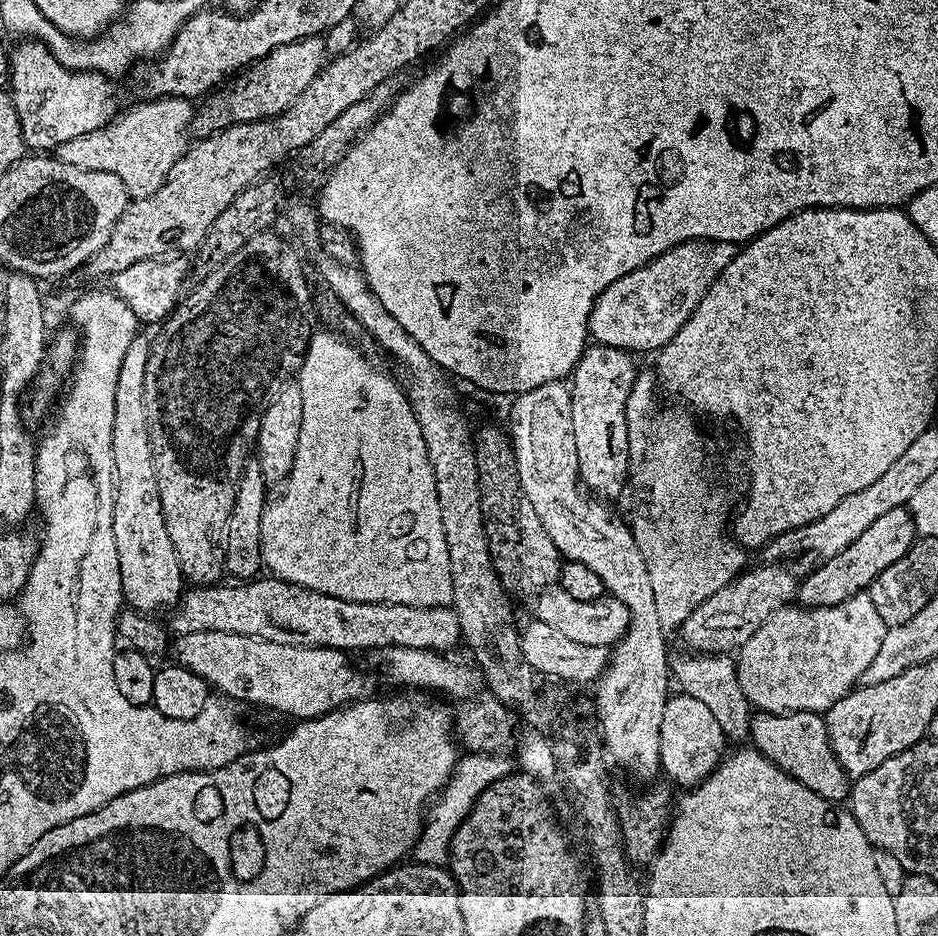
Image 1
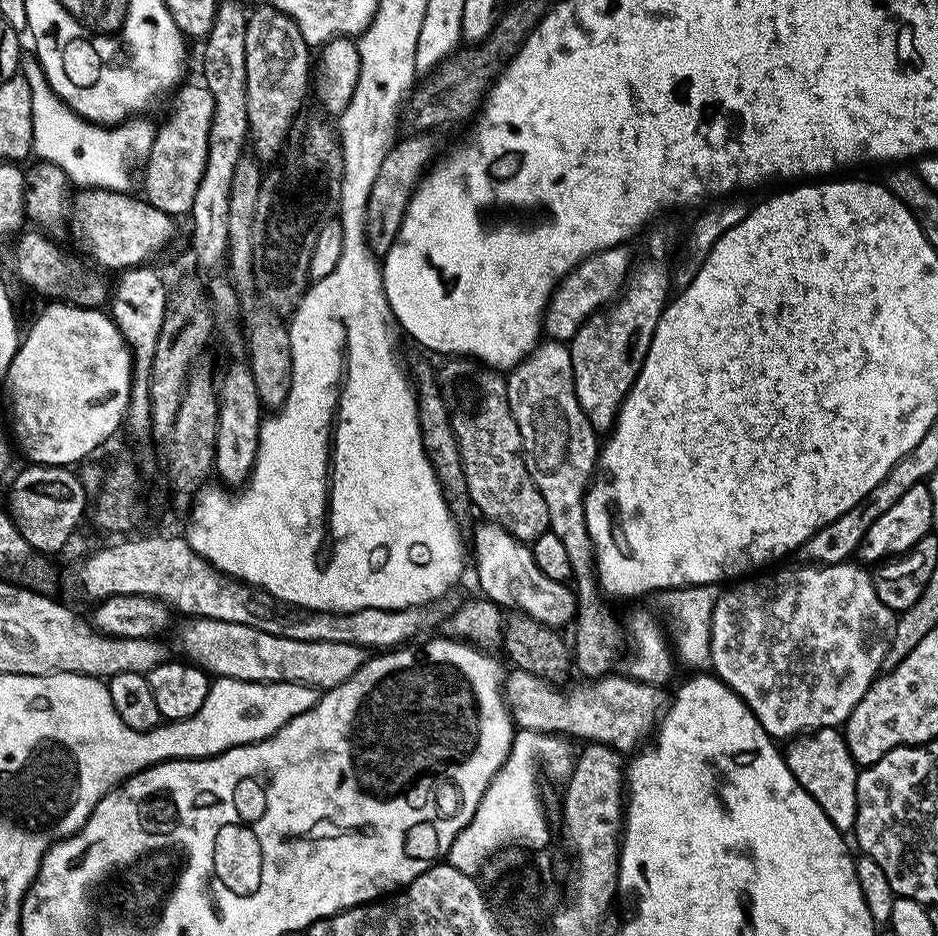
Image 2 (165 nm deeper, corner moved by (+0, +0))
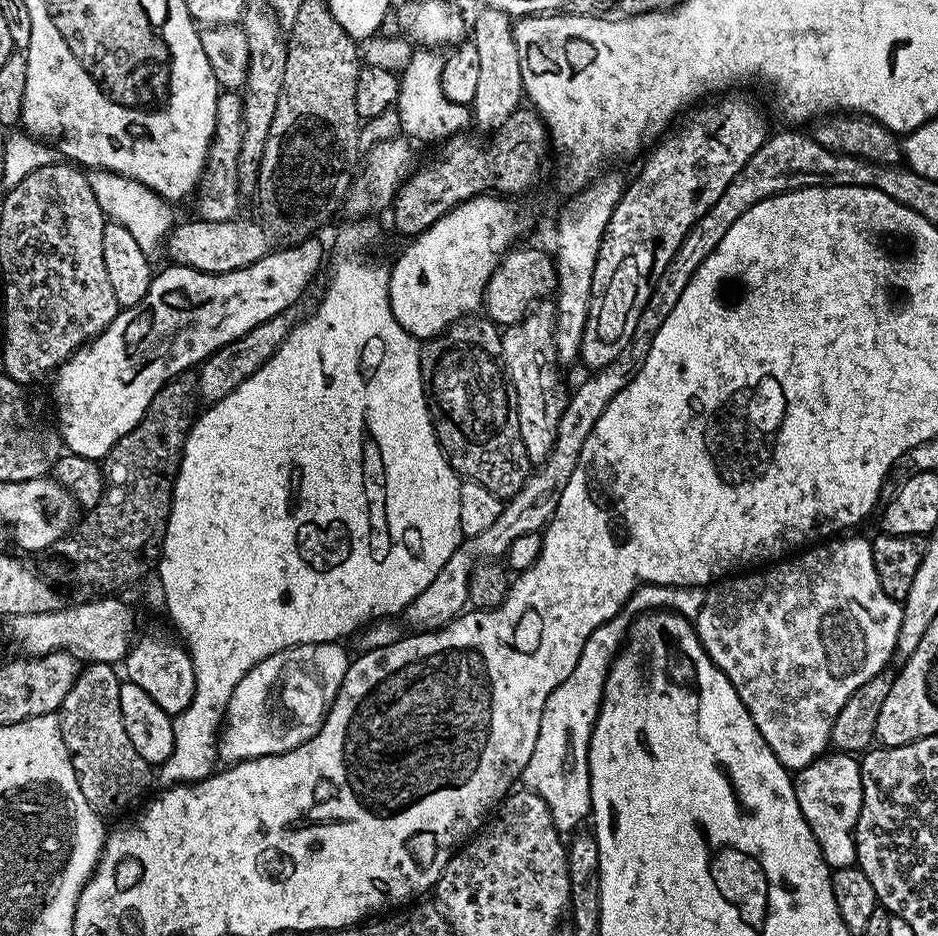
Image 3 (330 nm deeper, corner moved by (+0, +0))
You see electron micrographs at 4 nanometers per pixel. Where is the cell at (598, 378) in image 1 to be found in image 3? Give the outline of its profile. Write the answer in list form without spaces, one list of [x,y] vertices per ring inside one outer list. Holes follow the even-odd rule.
[[[736,94],[717,99],[720,100],[717,104],[701,103],[695,110],[689,111],[688,121],[673,136],[665,135],[659,141],[661,144],[649,154],[640,173],[633,178],[632,184],[630,180],[614,206],[598,246],[598,258],[594,262],[592,275],[592,297],[582,334],[579,359],[584,360],[588,370],[610,366],[610,362],[617,360],[628,349],[638,327],[638,318],[642,318],[642,310],[646,310],[646,302],[650,302],[652,287],[666,270],[666,262],[670,262],[682,238],[686,238],[692,229],[692,223],[702,218],[702,214],[706,214],[706,210],[722,198],[722,190],[730,186],[734,174],[750,162],[750,158],[768,139],[770,127],[764,121],[763,114],[746,97],[732,95]]]

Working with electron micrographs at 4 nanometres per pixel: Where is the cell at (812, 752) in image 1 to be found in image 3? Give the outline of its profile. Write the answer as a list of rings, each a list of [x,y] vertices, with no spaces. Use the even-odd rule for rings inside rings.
[[[829,751],[810,766],[795,773],[798,806],[822,850],[822,858],[831,869],[851,868],[856,864],[856,823],[862,810],[862,774],[860,760],[847,752]]]

